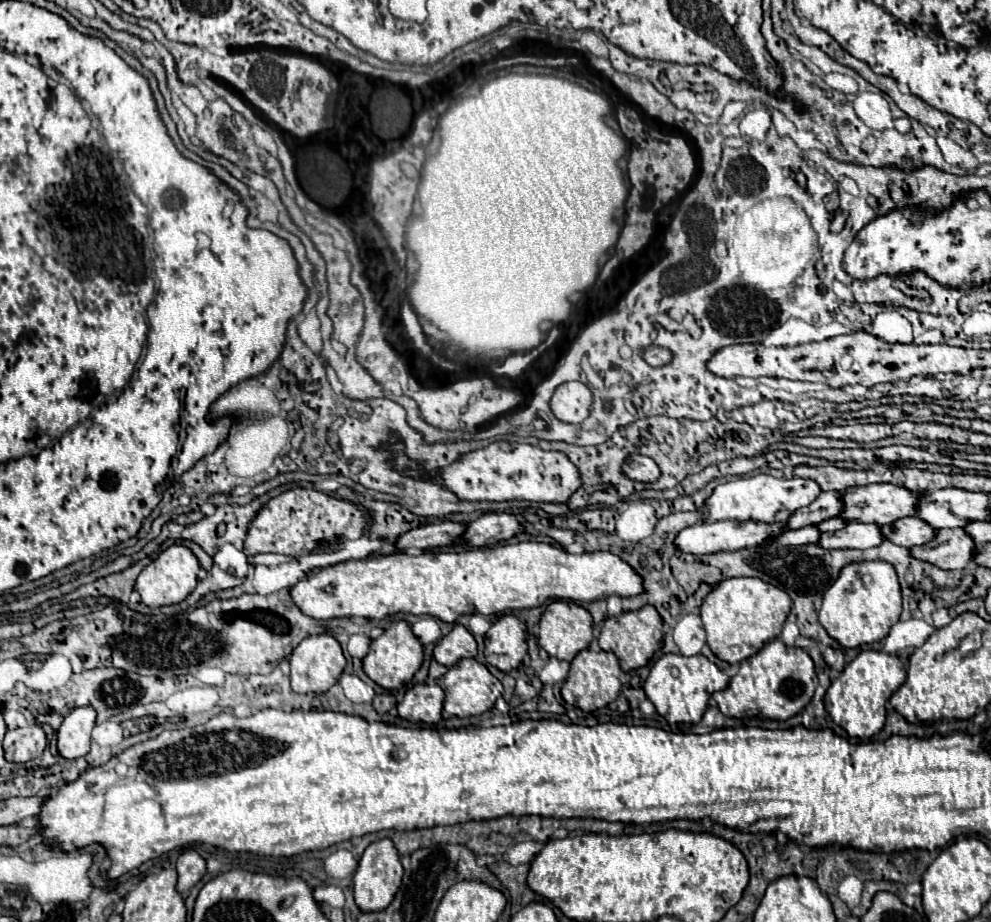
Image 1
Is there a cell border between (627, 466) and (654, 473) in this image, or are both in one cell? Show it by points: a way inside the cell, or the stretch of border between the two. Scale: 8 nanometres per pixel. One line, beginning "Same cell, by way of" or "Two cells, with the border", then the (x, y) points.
Same cell, by way of (640, 475)

